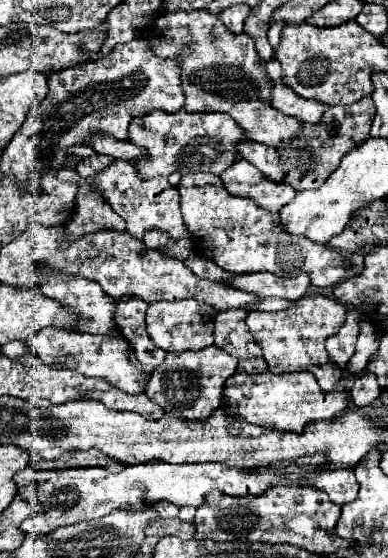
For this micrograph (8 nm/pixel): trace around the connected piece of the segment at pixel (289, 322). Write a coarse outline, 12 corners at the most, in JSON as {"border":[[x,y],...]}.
{"border":[[310,293],[248,313],[272,373],[310,371],[324,393],[344,377],[324,347],[346,307]]}

